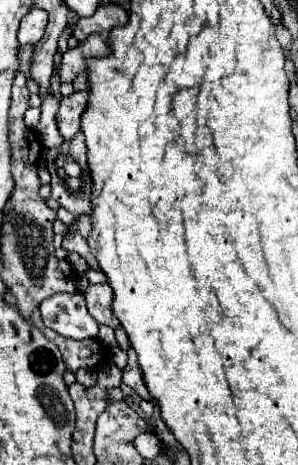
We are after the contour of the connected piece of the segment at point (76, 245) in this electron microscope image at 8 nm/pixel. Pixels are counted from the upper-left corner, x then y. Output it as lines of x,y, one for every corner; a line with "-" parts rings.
74,230
74,232
66,234
62,246
64,246
64,250
66,250
68,254
70,254
70,252
76,252
76,254
80,254
80,256
88,262
88,266
98,268
96,258
90,254
90,248
88,248
88,242
86,242
86,236
84,236
80,230

